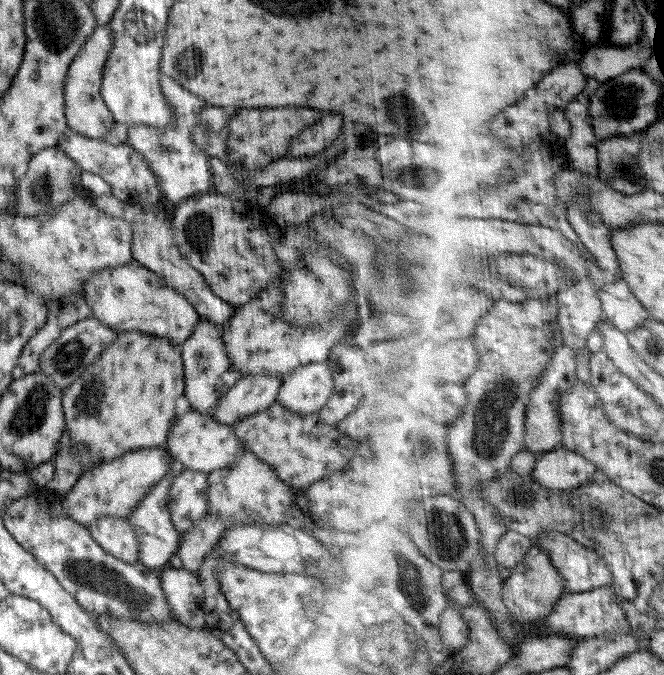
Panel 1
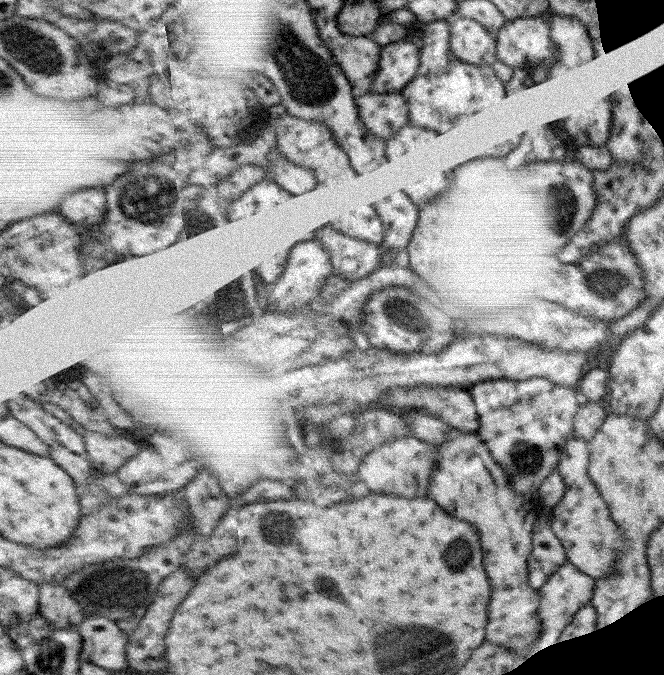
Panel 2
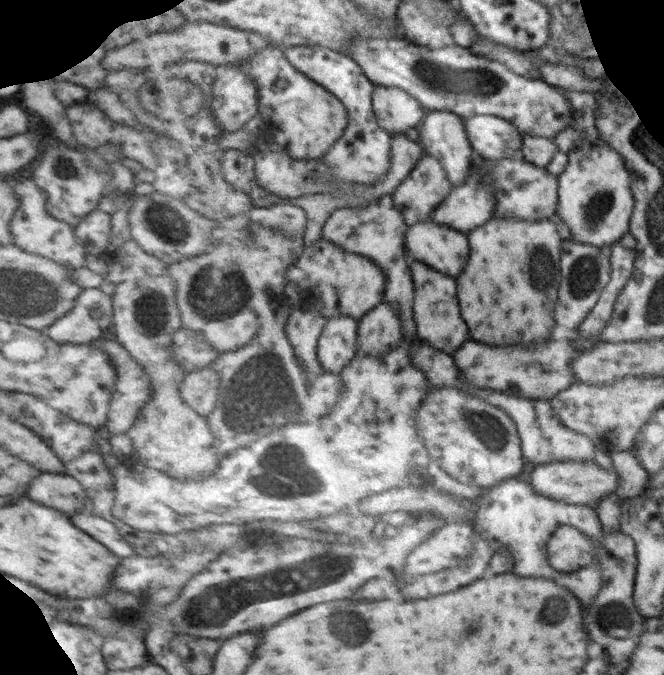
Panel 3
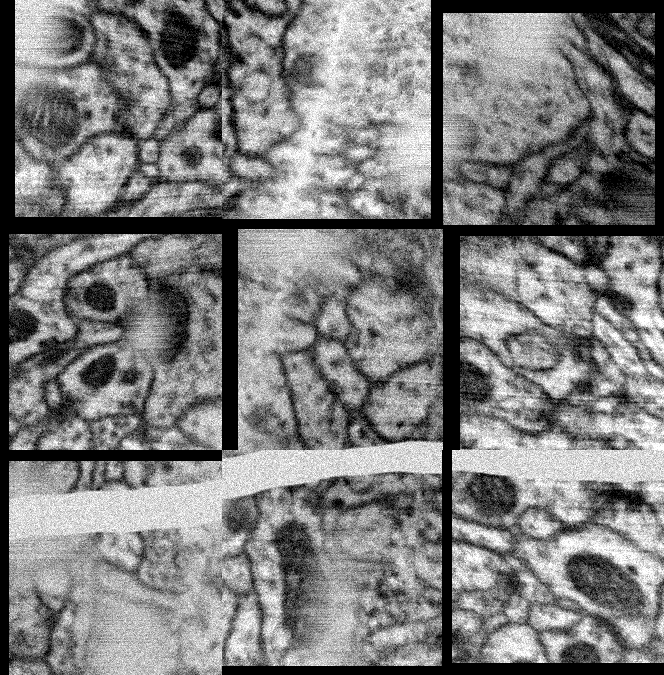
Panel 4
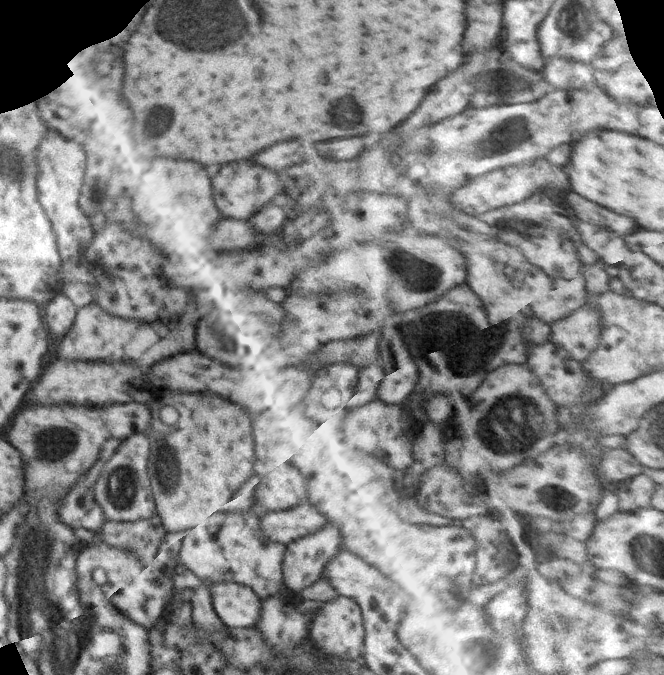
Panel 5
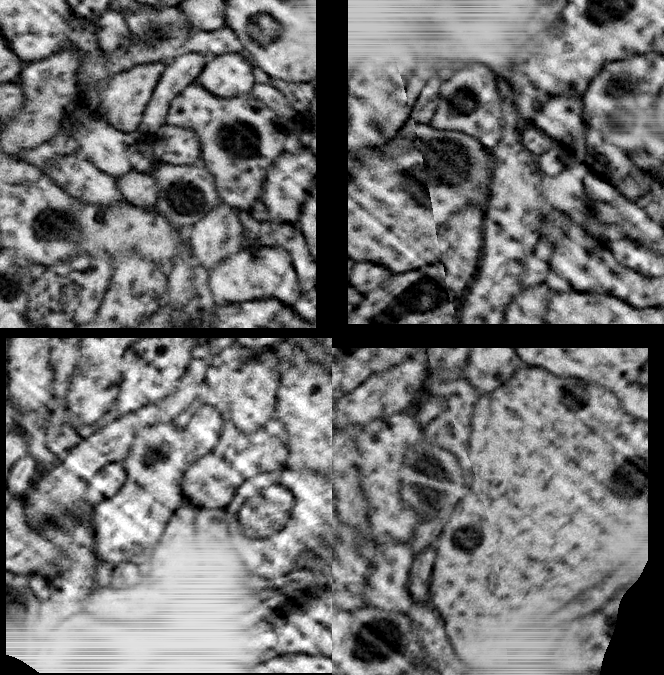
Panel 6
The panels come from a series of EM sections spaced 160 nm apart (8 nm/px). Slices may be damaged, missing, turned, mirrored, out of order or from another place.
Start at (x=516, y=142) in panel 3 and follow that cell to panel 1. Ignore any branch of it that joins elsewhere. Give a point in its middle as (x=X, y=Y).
(x=115, y=536)

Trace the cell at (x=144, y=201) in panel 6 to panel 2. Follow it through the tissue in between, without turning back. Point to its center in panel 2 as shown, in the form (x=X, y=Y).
(x=360, y=16)

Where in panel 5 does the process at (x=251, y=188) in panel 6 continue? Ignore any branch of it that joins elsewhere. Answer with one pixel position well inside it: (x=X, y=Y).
(x=225, y=547)

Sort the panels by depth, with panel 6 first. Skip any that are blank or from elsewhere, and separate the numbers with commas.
6, 4, 2, 5, 3, 1

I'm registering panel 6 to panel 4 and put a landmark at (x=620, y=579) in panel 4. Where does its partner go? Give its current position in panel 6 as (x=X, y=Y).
(x=36, y=543)

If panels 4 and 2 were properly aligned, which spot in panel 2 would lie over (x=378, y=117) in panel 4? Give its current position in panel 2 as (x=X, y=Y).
(x=357, y=505)

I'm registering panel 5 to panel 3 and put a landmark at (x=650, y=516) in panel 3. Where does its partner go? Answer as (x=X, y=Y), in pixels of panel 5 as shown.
(x=63, y=244)

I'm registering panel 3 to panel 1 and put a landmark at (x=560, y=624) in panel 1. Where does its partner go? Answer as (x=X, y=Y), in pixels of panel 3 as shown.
(x=23, y=174)

